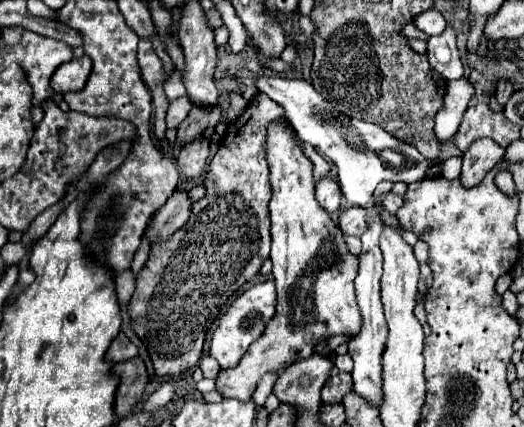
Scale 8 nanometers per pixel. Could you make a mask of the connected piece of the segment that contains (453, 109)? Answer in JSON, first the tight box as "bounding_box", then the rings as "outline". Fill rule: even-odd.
{"bounding_box":[434,76,474,142],"outline":[[[462,76],[458,80],[448,82],[448,92],[444,96],[444,106],[436,114],[434,130],[436,130],[438,140],[446,142],[448,138],[452,138],[458,132],[464,110],[468,108],[472,96],[474,96],[474,86],[470,84],[468,78]]]}

